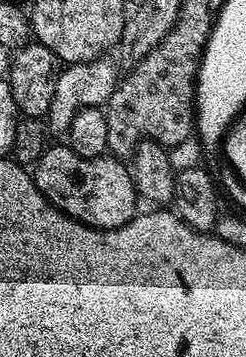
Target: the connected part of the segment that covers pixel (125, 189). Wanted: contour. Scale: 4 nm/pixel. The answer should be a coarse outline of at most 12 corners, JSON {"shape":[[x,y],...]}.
{"shape":[[53,143],[32,166],[37,190],[92,229],[139,212],[130,166]]}

